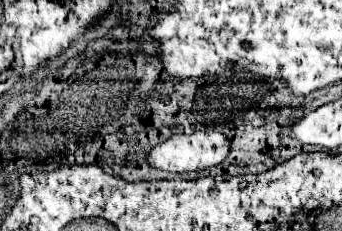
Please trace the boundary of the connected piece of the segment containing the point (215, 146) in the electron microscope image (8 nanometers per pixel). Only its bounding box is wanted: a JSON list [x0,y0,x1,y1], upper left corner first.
[147,132,229,172]

